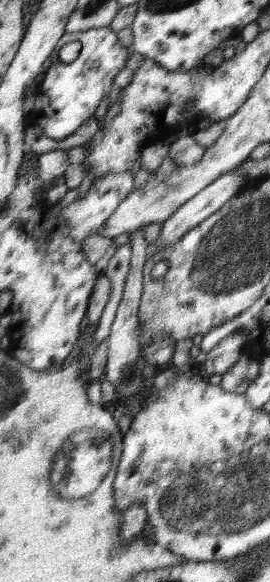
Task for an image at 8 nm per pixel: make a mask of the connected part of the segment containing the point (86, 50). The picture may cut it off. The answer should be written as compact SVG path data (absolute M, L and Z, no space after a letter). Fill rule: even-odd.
M113 27L92 28L91 30L67 33L55 49L52 65L45 72L47 76L39 93L36 95L34 111L39 114L38 122L49 138L65 140L81 129L89 118L93 118L103 100L109 97L115 88L115 80L119 78L121 70L127 68L132 52L121 44L120 34ZM69 42L82 43L82 50L78 58L65 63L59 60L63 46Z

